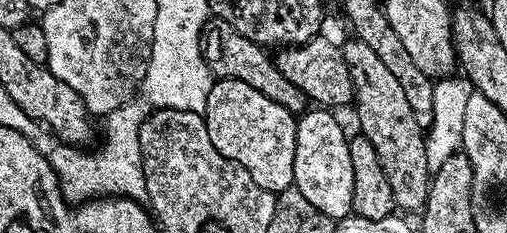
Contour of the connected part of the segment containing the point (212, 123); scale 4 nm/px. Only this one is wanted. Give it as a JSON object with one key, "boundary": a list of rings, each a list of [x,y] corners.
{"boundary":[[[221,78],[216,81],[207,94],[207,106],[204,113],[207,134],[223,158],[233,160],[263,190],[274,194],[294,187],[295,138],[297,137],[297,120],[279,102],[271,102],[267,94],[247,86],[247,82]]]}

